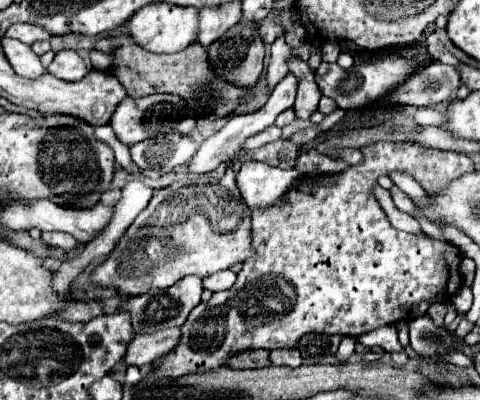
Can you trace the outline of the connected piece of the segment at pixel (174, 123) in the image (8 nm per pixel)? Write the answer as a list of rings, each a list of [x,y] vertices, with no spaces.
[[[147,95],[141,99],[131,99],[125,97],[117,111],[111,117],[109,123],[115,131],[115,135],[125,143],[125,145],[135,145],[139,141],[145,141],[147,137],[155,137],[155,133],[167,133],[167,131],[183,131],[183,133],[191,133],[197,125],[197,119],[191,117],[191,113],[187,113],[187,107],[183,105],[181,97],[175,95]]]

